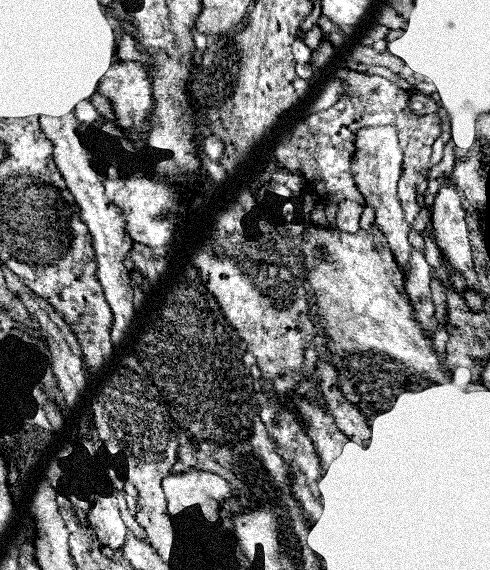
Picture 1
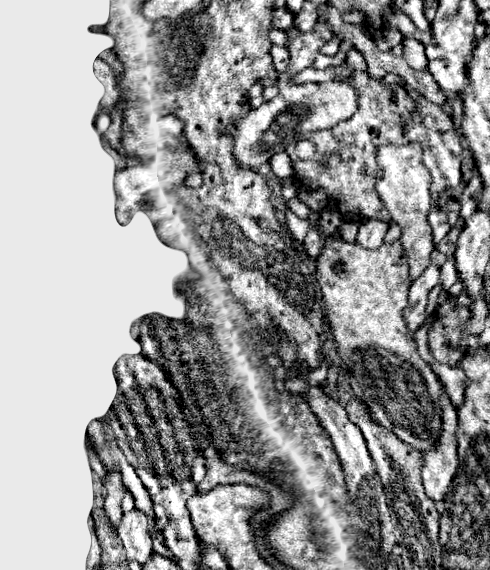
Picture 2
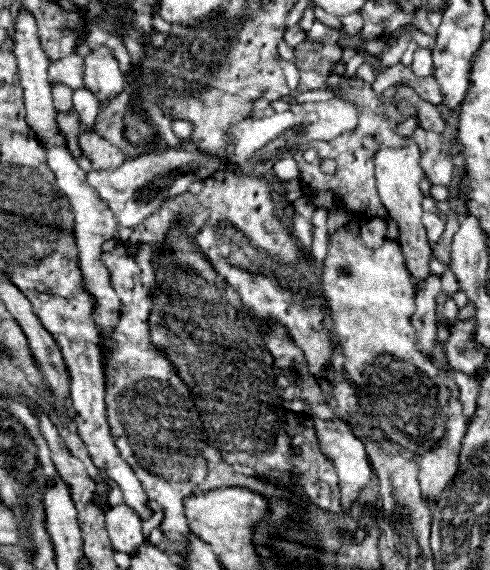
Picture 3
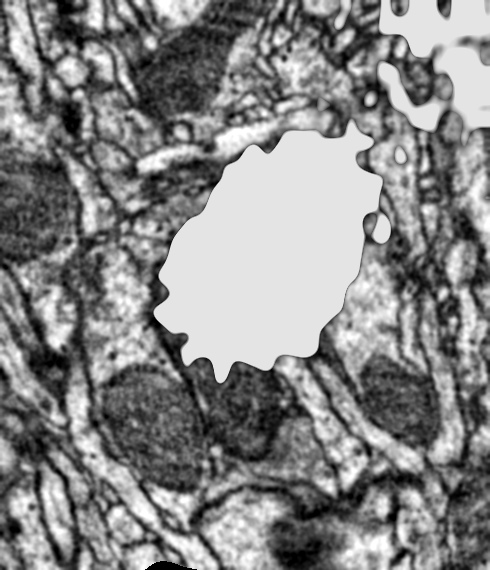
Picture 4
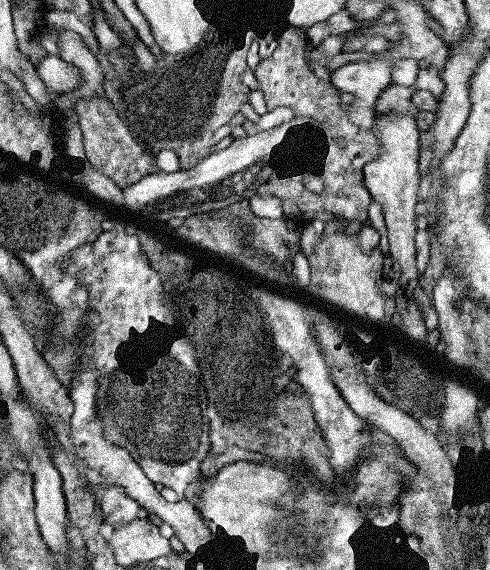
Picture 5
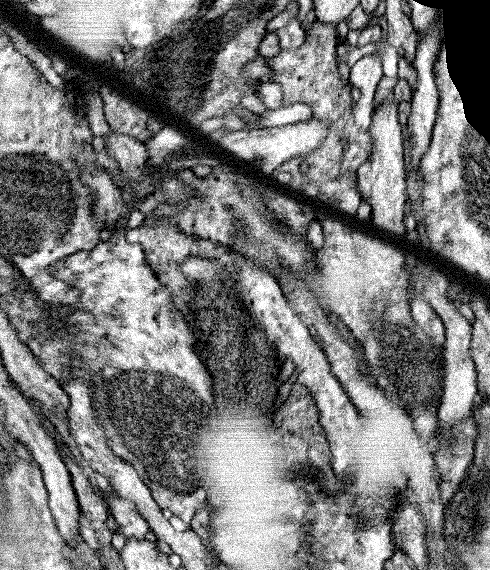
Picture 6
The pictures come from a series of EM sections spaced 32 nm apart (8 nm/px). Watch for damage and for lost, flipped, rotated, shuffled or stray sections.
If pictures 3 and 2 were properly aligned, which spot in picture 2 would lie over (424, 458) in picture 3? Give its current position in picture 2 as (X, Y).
(421, 450)

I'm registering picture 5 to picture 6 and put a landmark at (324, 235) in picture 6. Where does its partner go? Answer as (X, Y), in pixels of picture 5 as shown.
(310, 271)

